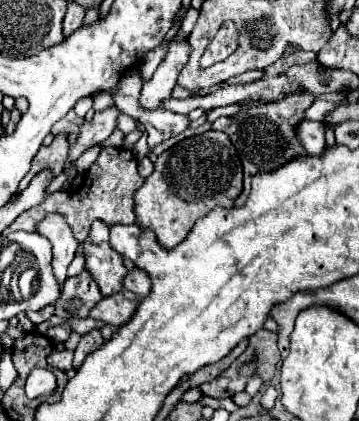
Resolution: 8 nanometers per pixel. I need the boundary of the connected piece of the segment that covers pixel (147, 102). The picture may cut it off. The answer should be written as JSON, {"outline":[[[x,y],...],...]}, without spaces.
{"outline":[[[170,42],[170,52],[164,62],[158,66],[154,76],[144,84],[140,106],[146,110],[156,110],[168,98],[172,98],[172,90],[176,86],[176,78],[184,64],[188,62],[188,42]]]}

